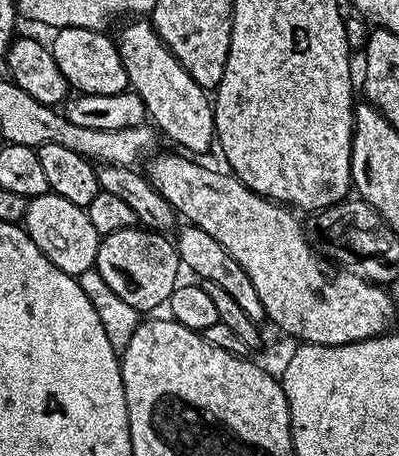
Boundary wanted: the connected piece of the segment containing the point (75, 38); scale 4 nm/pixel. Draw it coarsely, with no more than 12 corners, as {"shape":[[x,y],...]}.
{"shape":[[60,27],[49,46],[80,95],[128,90],[114,38]]}

